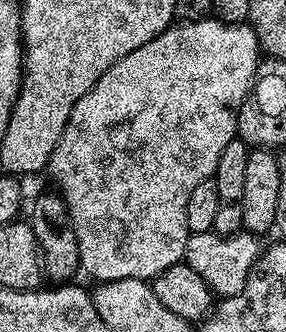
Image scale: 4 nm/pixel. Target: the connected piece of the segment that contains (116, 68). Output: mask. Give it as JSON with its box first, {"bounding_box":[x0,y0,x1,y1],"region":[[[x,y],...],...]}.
{"bounding_box":[47,17,263,283],"region":[[[216,17],[196,19],[190,23],[174,22],[163,33],[159,33],[147,45],[139,45],[127,57],[115,61],[99,81],[71,109],[71,117],[59,137],[59,145],[49,158],[47,175],[57,184],[56,190],[64,199],[69,210],[69,220],[75,229],[75,241],[79,241],[80,270],[86,271],[93,281],[110,283],[120,279],[143,279],[152,281],[156,275],[163,273],[171,265],[182,262],[185,258],[185,246],[191,232],[187,229],[187,200],[191,198],[191,189],[199,185],[199,181],[210,178],[219,165],[219,156],[223,149],[237,135],[237,114],[245,98],[253,87],[257,78],[257,65],[263,58],[263,52],[257,34],[253,32],[248,22],[224,23]]]}

